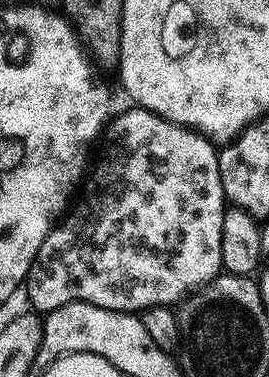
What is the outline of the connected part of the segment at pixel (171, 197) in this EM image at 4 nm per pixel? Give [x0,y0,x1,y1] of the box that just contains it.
[25,109,225,314]

